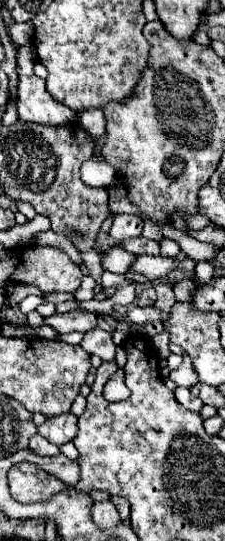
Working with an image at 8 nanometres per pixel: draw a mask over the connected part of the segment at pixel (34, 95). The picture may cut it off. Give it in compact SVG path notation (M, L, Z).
M31 43L23 45L17 53L19 119L25 123L39 123L39 125L53 125L53 127L73 123L77 115L69 111L67 105L61 105L57 99L53 99L45 89L45 79L39 79L33 73L35 61L37 55L33 45Z

